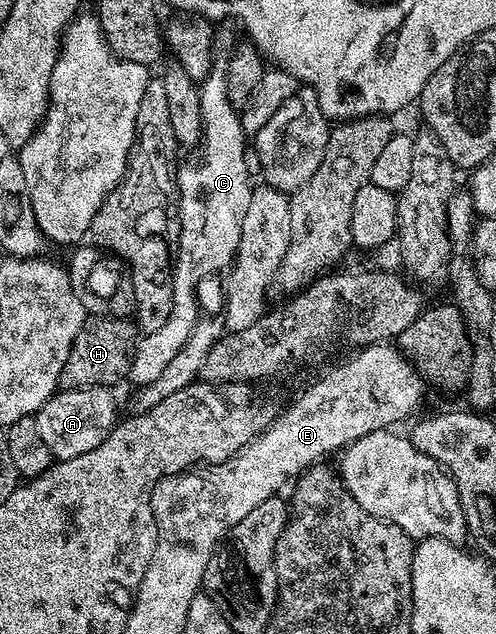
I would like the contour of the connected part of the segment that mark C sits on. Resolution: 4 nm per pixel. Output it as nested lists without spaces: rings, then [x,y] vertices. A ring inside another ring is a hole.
[[[214,72],[208,74],[205,79],[200,83],[199,86],[201,92],[201,108],[203,110],[203,137],[199,147],[199,153],[201,153],[201,162],[193,162],[190,166],[185,166],[176,171],[177,175],[177,219],[181,225],[181,231],[177,237],[177,252],[175,255],[175,261],[173,263],[173,291],[171,292],[171,314],[167,316],[167,324],[163,324],[163,328],[159,328],[159,332],[151,332],[150,334],[141,334],[140,337],[136,339],[133,343],[133,359],[129,365],[129,376],[128,381],[130,383],[134,382],[134,387],[143,387],[145,385],[151,384],[153,380],[159,379],[162,375],[163,370],[167,366],[169,360],[174,359],[175,355],[184,344],[187,343],[188,337],[191,336],[192,328],[197,325],[199,321],[199,315],[197,315],[197,285],[204,280],[208,274],[213,274],[216,270],[224,271],[226,268],[232,266],[233,257],[237,254],[237,249],[239,248],[239,238],[243,236],[243,218],[247,216],[247,204],[251,204],[251,192],[253,191],[253,186],[251,181],[249,182],[249,166],[245,163],[245,146],[247,150],[247,135],[243,132],[241,127],[241,115],[239,113],[238,107],[232,106],[227,98],[227,80],[225,79],[224,73]]]

